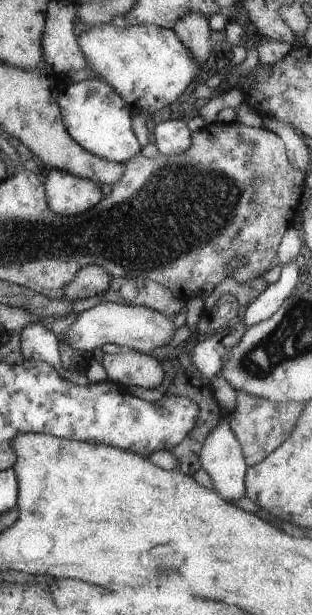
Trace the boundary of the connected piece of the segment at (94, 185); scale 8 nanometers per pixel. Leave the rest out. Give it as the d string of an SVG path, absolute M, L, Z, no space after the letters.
M51 169L45 179L50 209L58 215L79 215L95 207L103 198L101 184L88 178Z

